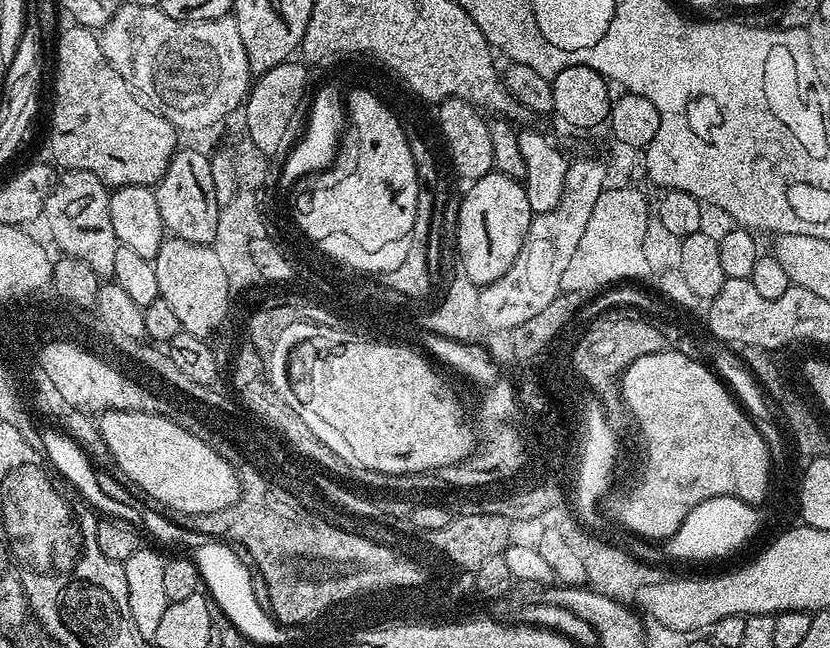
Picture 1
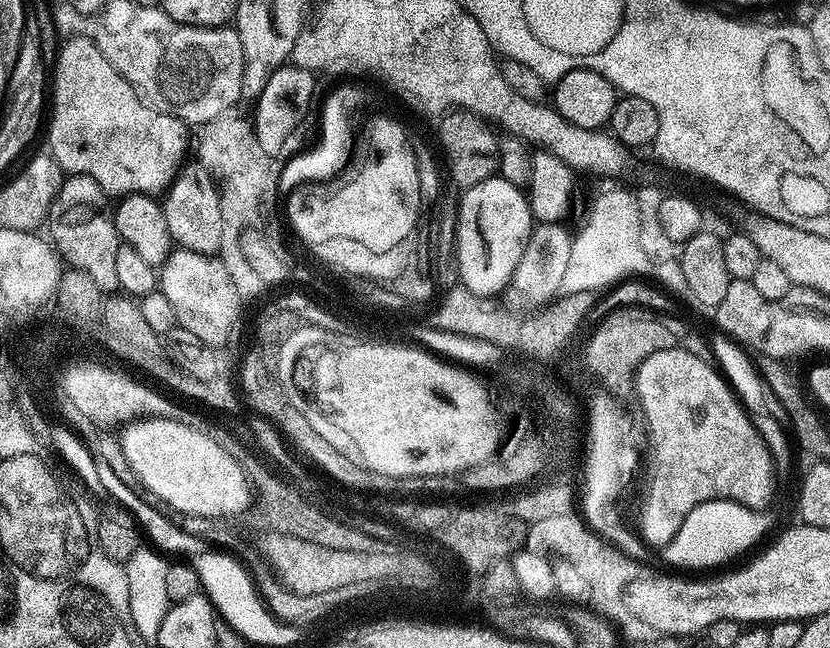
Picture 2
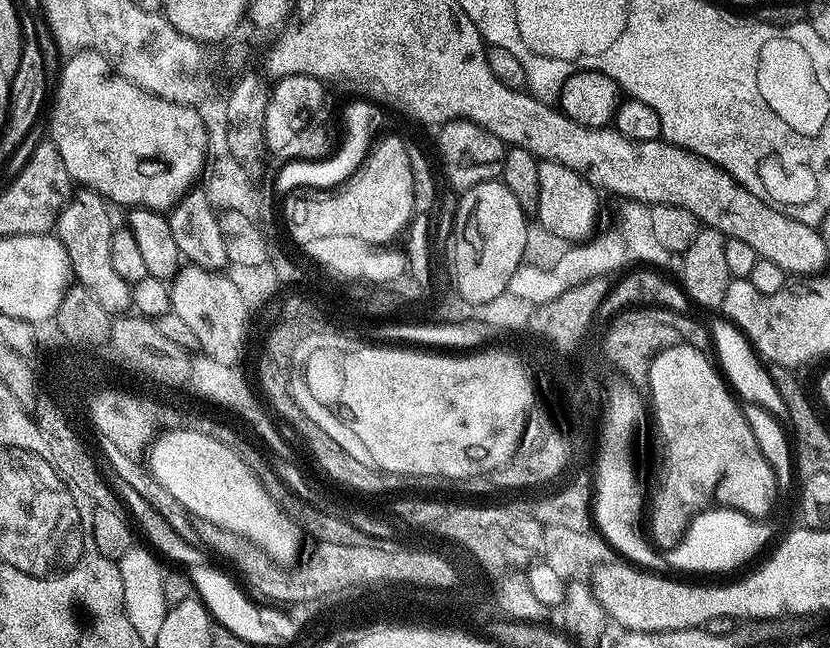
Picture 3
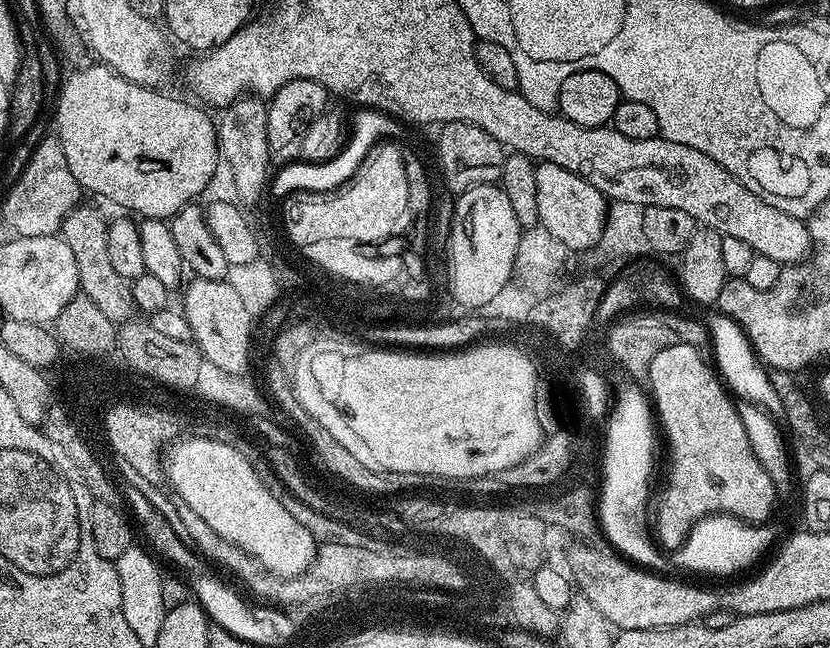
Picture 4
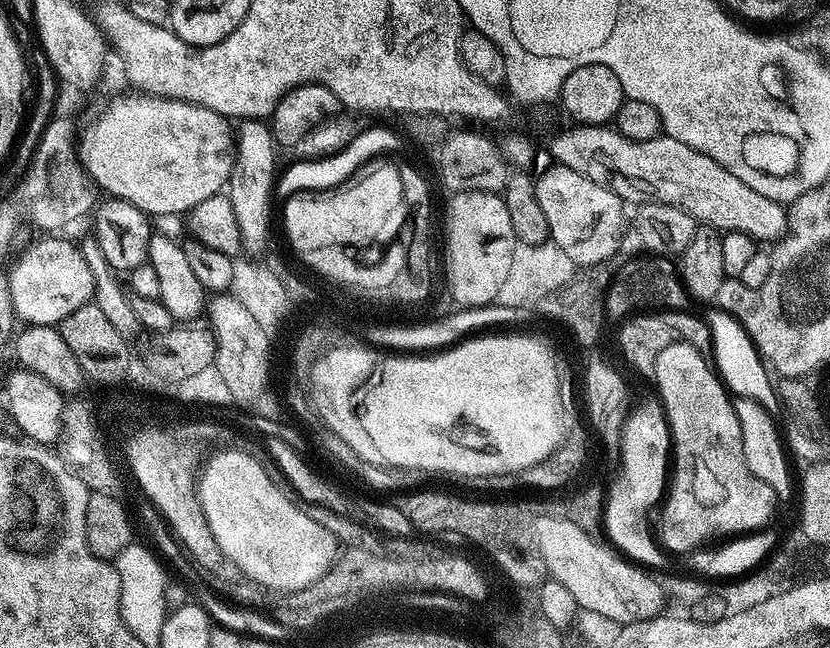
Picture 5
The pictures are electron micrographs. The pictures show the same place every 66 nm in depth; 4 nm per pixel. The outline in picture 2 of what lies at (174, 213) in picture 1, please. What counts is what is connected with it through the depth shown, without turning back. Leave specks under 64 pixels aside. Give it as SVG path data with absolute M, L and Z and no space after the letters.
M199 162L190 164L173 180L168 191L163 193L166 226L170 229L170 238L177 249L216 256L224 246L226 237L226 217L222 214L222 206L219 205L219 190L203 165Z

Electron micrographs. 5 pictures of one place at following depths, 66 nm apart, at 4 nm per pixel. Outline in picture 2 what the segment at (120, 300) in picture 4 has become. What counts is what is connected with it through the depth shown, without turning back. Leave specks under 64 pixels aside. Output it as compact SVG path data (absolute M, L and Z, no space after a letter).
M69 175L49 208L46 229L52 247L68 268L90 274L90 279L100 287L101 293L116 294L121 287L115 261L122 241L116 229L113 205L108 203L108 193L94 182L94 178Z

